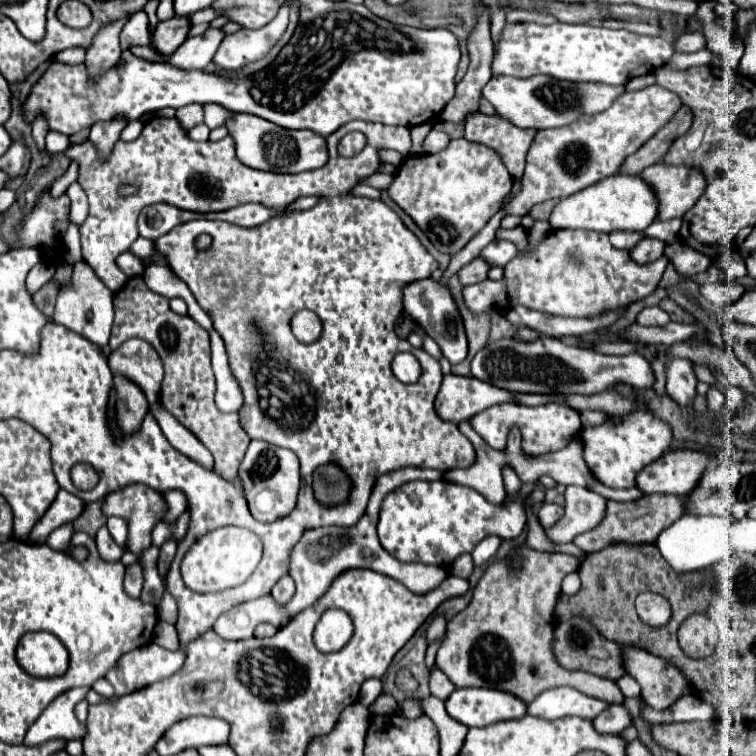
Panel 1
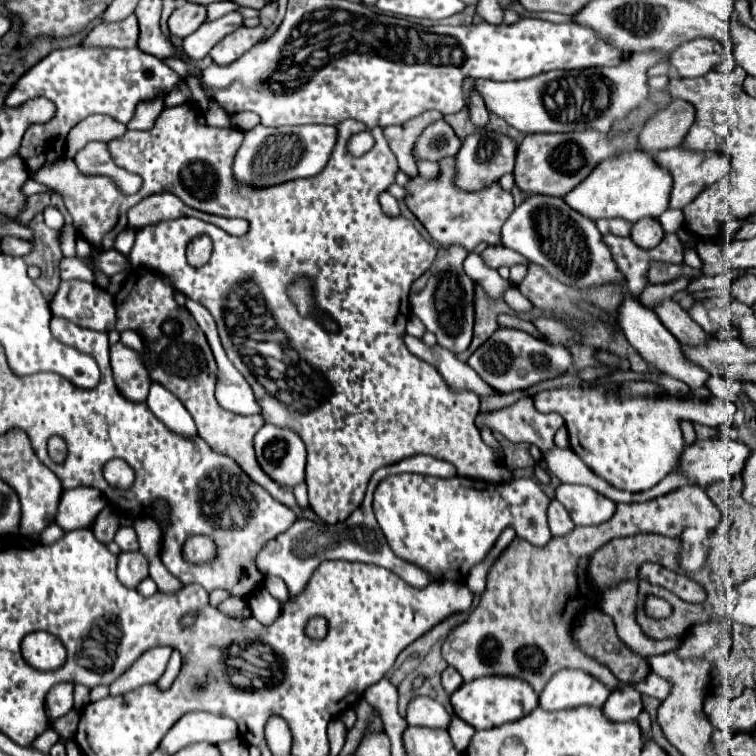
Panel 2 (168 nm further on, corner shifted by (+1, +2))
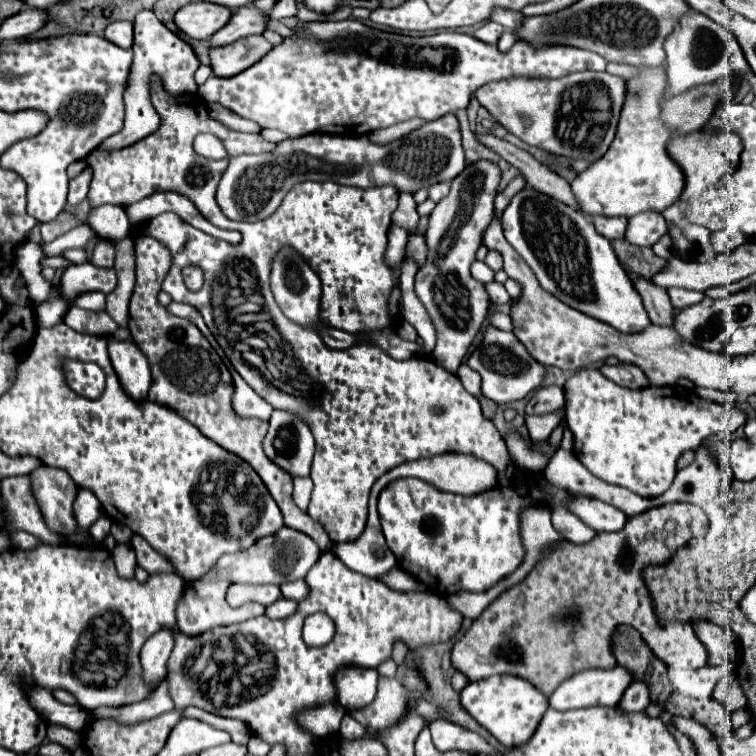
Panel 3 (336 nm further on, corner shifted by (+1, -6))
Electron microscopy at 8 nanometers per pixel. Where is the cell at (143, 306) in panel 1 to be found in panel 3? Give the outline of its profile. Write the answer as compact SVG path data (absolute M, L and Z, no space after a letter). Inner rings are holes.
M137 228L131 230L133 242L135 242L135 256L137 256L137 282L135 290L129 302L129 332L133 342L141 348L141 352L147 356L151 366L151 390L149 398L161 406L167 406L175 410L179 416L189 420L203 436L225 448L227 452L239 456L245 460L265 482L269 494L277 502L277 506L283 512L285 526L295 528L299 532L305 532L311 536L317 546L327 552L331 548L331 538L325 532L321 524L317 524L307 512L299 510L293 502L293 478L281 468L277 468L269 458L265 456L261 442L267 434L267 422L253 420L253 418L239 418L231 406L229 398L233 394L233 382L231 374L221 362L221 358L215 354L207 338L199 332L199 328L193 326L193 322L183 320L167 312L165 306L159 304L157 294L161 292L161 282L171 266L171 256L165 246L157 244L157 240L141 236Z

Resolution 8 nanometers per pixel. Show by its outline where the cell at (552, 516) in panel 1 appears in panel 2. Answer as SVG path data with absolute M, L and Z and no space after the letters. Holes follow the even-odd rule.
M551 500L547 516L549 516L549 528L551 528L553 536L565 536L567 532L571 532L575 528L569 512L557 500Z

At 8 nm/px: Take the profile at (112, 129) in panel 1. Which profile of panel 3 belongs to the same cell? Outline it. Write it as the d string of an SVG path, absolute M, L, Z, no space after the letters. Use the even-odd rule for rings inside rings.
M83 168L81 174L77 174L71 182L69 182L69 196L67 196L67 204L75 206L81 200L87 198L87 190L89 190L89 182L93 178L93 170L91 168Z

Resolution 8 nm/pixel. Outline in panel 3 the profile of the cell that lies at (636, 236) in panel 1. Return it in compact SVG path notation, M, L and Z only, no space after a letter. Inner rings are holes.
M595 216L593 218L595 222L595 228L601 236L605 236L607 240L617 240L617 238L623 238L625 236L625 230L627 230L627 220L623 216L619 218L605 218L605 216Z

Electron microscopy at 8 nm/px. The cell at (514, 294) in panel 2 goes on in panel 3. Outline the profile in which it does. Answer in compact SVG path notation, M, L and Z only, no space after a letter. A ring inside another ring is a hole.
M491 282L491 284L487 284L485 288L487 288L489 296L491 296L491 302L495 302L495 304L499 304L499 306L511 304L511 296L507 294L507 290L505 290L503 284L499 284L499 282Z

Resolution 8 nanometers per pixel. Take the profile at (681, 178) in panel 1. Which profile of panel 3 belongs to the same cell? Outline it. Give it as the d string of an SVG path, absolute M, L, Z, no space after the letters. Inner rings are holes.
M693 132L687 136L675 136L667 144L669 156L677 162L677 166L683 170L685 176L685 188L679 196L679 202L689 202L699 198L699 194L709 188L711 184L717 184L723 176L729 176L739 166L739 154L741 154L741 140L735 132L723 132L723 134L707 134L707 132Z

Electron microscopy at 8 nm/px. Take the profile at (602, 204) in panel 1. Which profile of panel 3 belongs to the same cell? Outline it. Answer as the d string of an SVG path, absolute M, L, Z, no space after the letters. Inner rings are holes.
M641 68L641 74L627 82L627 100L625 108L621 112L621 120L617 126L617 136L611 144L611 148L605 152L605 156L597 162L593 162L585 172L577 174L577 178L571 182L571 190L575 194L575 200L583 212L589 216L625 216L631 218L641 212L663 212L667 210L681 194L683 190L683 172L681 168L669 158L665 144L671 138L669 126L665 126L659 120L661 106L659 102L665 98L665 84L667 76L661 68Z

